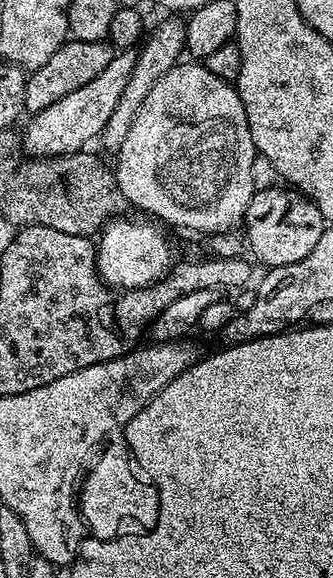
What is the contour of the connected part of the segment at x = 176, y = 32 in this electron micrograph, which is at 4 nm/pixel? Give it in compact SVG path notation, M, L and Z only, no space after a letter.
M166 18L170 20L162 21L152 32L147 35L143 44L137 51L137 62L133 68L132 77L128 80L128 85L124 86L124 94L120 94L120 102L116 102L116 110L112 110L112 118L104 126L100 137L100 143L110 151L110 154L117 153L122 147L124 138L128 138L128 130L132 130L132 122L144 102L148 98L149 90L168 70L174 68L179 63L181 55L185 49L186 29L185 23L178 18Z

